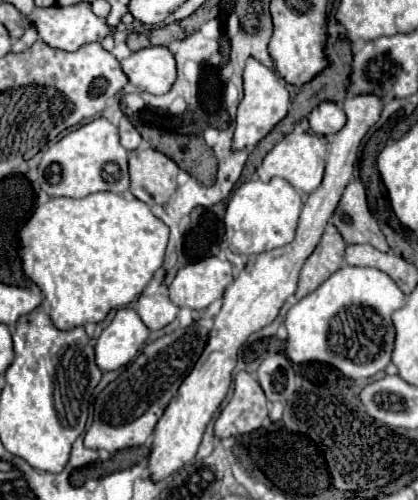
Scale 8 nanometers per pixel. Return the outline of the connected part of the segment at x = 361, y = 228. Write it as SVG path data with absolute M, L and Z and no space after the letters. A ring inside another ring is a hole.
M351 181L345 187L343 197L333 213L333 223L349 245L351 243L369 243L379 251L391 249L385 235L381 233L377 219L369 211L365 187L361 181Z

